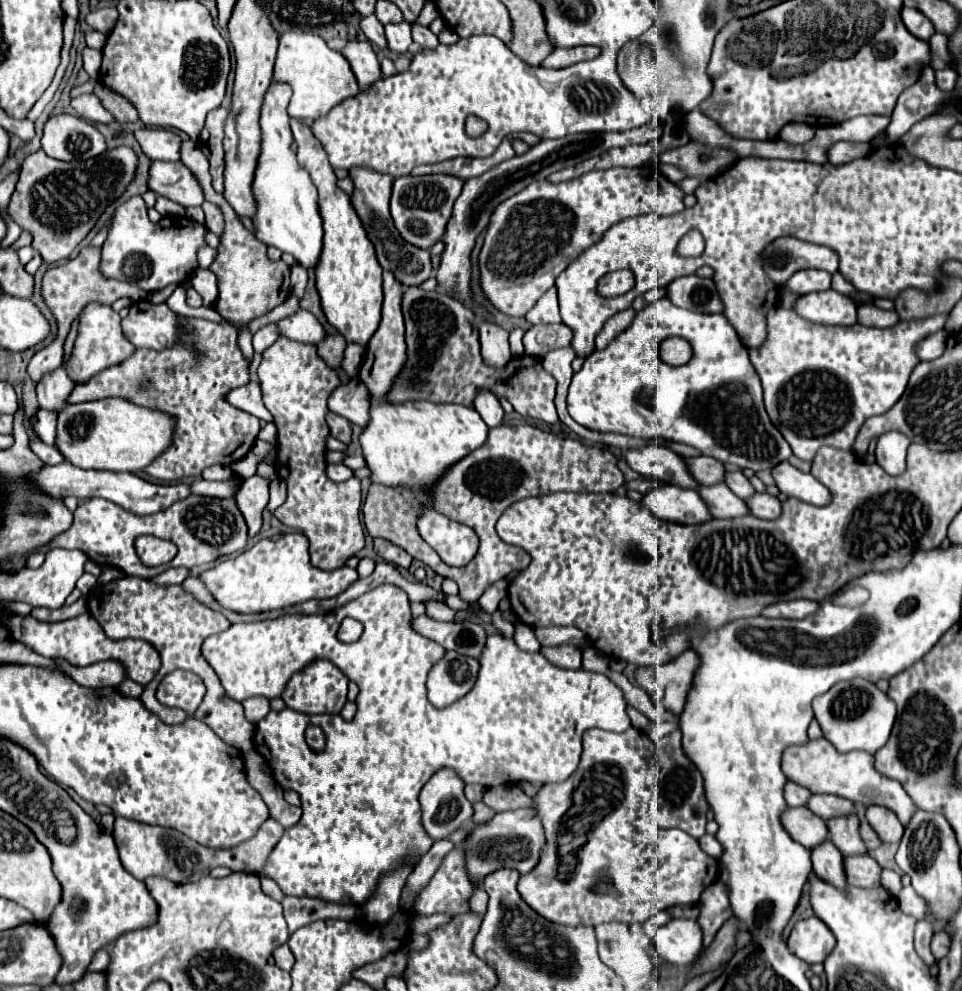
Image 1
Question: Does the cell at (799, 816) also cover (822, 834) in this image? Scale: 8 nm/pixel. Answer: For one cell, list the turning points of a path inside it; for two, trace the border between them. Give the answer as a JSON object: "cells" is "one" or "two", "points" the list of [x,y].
{"cells":"one","points":[[809,827]]}

